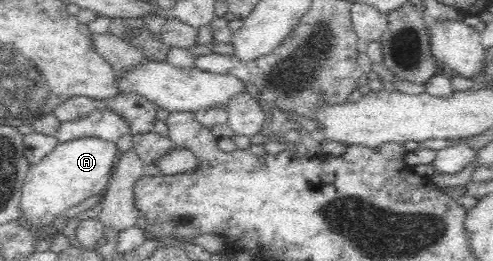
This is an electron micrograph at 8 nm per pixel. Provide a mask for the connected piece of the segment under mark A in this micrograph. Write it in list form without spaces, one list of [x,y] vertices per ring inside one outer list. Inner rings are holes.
[[[92,136],[59,143],[54,151],[46,155],[40,163],[30,165],[21,189],[20,217],[18,217],[18,220],[32,229],[35,227],[50,227],[53,220],[64,215],[64,212],[70,207],[80,205],[84,199],[92,197],[92,195],[103,196],[111,178],[112,170],[118,163],[119,155],[120,153],[114,143]]]

